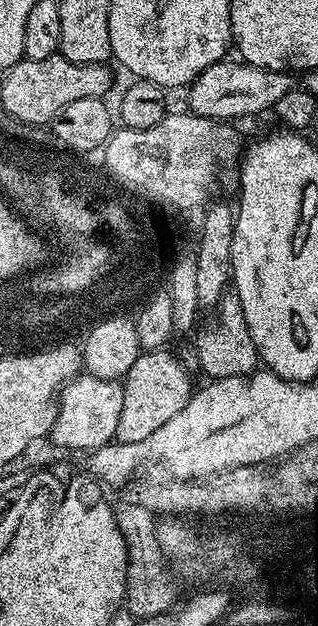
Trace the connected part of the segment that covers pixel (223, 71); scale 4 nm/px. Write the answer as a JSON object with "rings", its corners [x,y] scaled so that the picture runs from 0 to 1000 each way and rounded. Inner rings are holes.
{"rings":[[[767,97],[720,99],[670,101],[594,134],[591,176],[604,182],[686,193],[745,193],[733,190],[758,190],[767,184],[808,184],[818,177],[843,179],[871,166],[877,155],[928,144],[925,121],[906,113],[843,113]]]}

